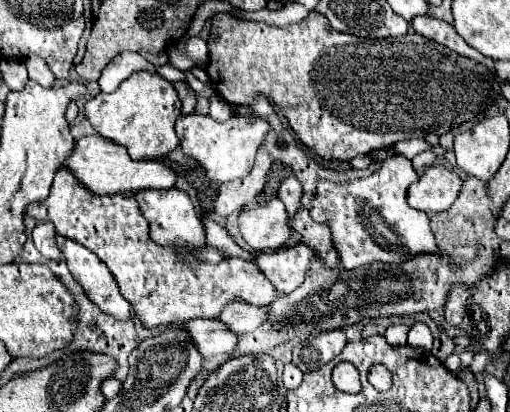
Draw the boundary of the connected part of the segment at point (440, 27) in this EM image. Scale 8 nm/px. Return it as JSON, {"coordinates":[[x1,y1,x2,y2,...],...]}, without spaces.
{"coordinates":[[418,16,410,24,412,24,412,30,414,32,418,32,418,34,422,34,422,36,426,36,426,38,442,44,442,46,448,46,450,50,456,50,458,54,462,54,466,58,472,58,476,62,482,62,490,70,494,70,494,60,484,58,482,54,478,54,478,50,466,46,466,42,462,42,462,38,458,38,458,32,454,30,452,24,446,24,442,20,432,18,432,16]]}

